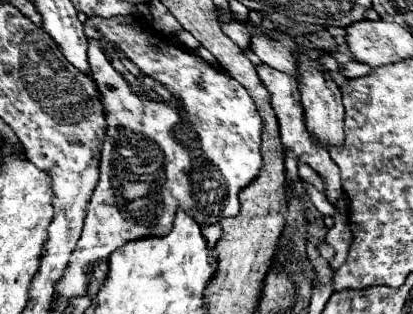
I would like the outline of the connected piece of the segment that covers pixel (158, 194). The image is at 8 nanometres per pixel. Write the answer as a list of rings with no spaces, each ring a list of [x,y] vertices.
[[[133,16],[87,18],[85,34],[89,38],[89,64],[99,88],[107,118],[105,142],[101,146],[99,182],[87,206],[83,234],[71,252],[63,278],[57,282],[55,298],[75,298],[87,294],[89,264],[107,260],[109,254],[125,242],[165,236],[173,228],[177,210],[191,214],[197,224],[217,224],[237,214],[239,190],[245,188],[261,170],[261,116],[247,90],[225,72],[213,70],[185,50],[175,48],[161,34],[143,32]]]

